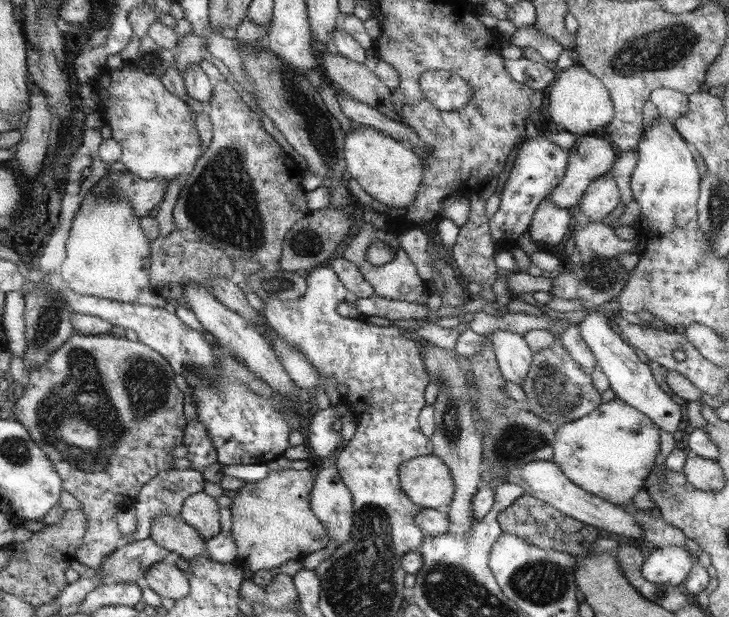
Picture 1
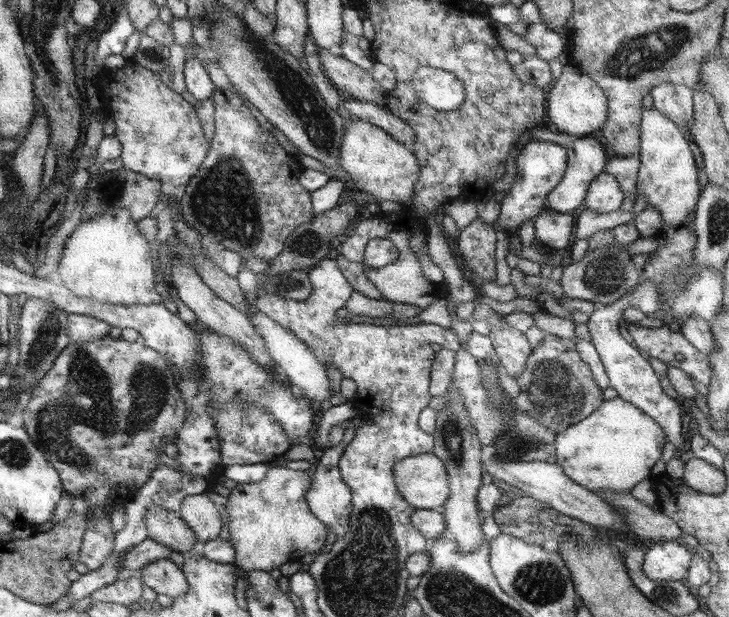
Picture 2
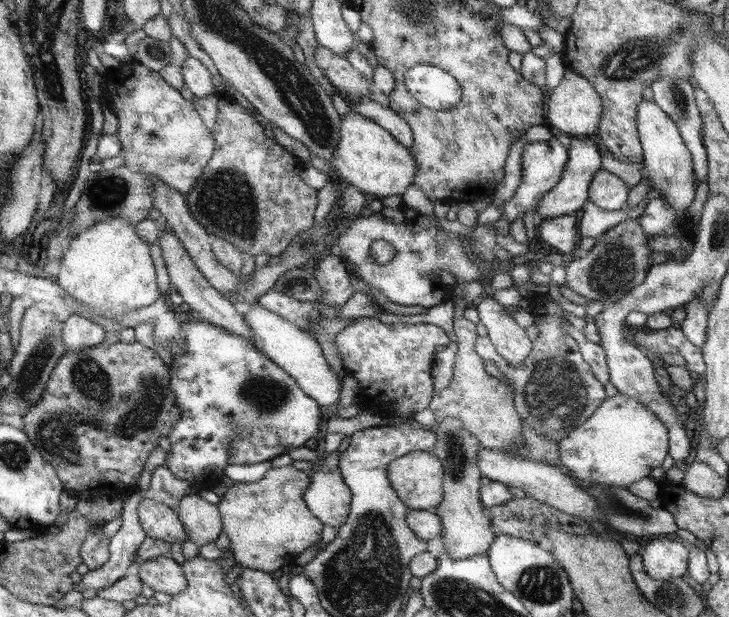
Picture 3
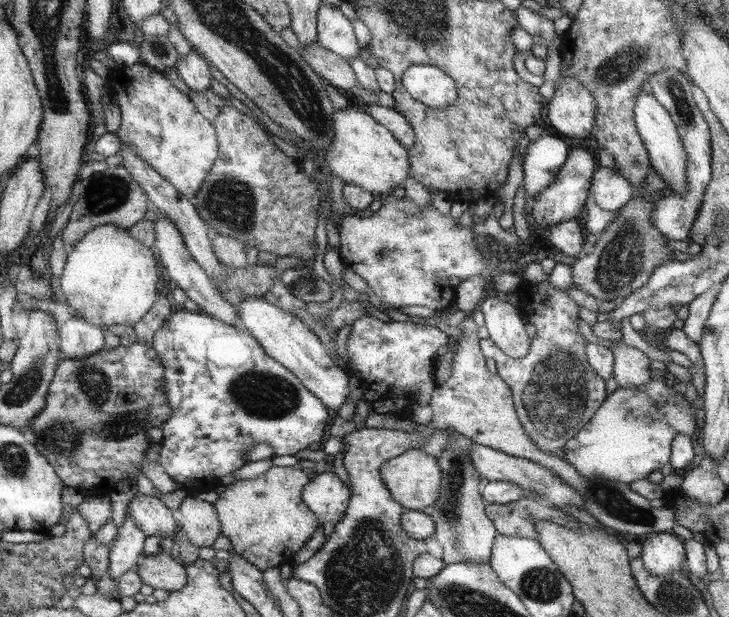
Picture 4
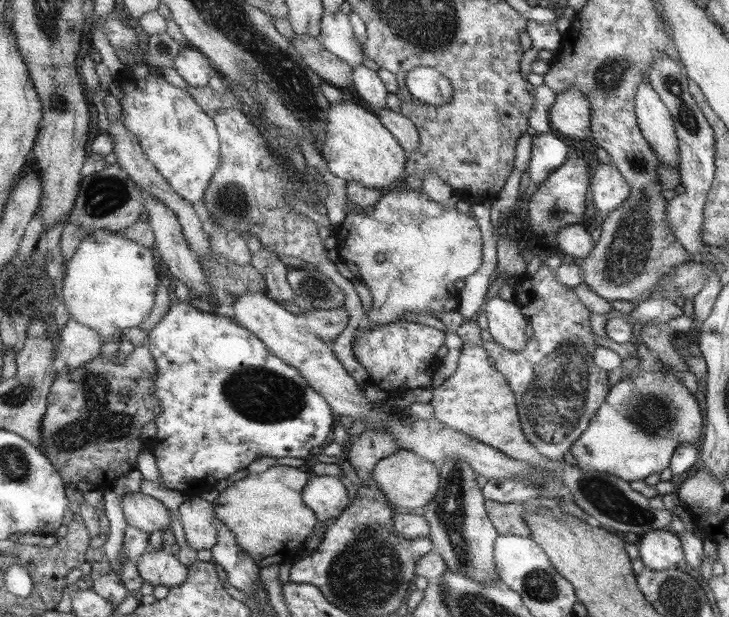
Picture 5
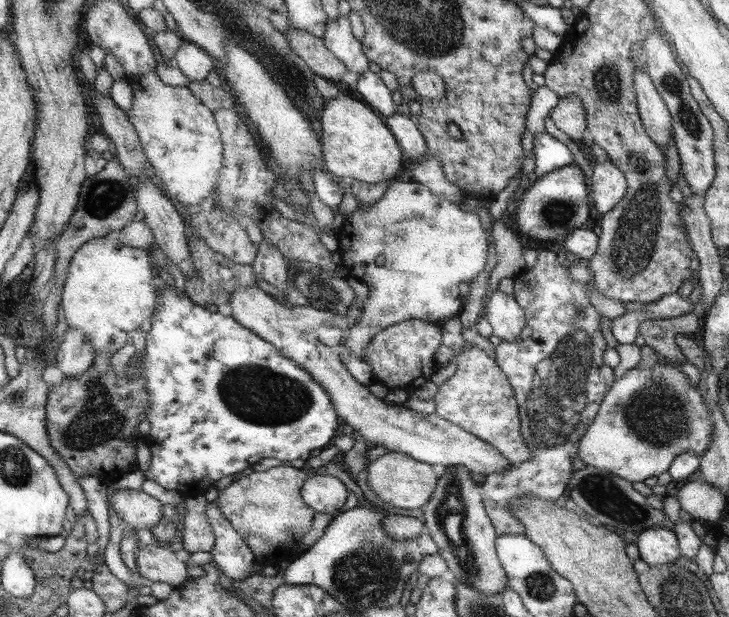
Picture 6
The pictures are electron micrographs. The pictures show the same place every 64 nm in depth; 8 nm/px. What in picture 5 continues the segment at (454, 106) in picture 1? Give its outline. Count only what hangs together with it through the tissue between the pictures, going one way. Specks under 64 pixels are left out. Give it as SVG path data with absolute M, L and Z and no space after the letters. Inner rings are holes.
M413 68L405 76L405 86L411 96L417 100L431 104L431 106L441 106L447 100L451 100L451 84L447 82L445 76L435 72L433 68Z

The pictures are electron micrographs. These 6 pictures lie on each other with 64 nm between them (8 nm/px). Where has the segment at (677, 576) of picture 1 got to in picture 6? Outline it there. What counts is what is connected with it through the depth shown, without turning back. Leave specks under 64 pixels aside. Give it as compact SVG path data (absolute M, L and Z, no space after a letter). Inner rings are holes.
M649 528L639 532L635 546L639 552L639 560L643 560L649 566L683 562L679 554L677 536L667 528Z

